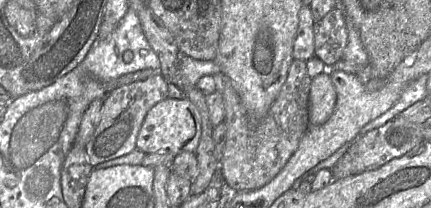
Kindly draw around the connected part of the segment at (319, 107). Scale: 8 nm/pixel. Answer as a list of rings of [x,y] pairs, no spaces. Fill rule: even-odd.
[[[329,70],[312,79],[309,93],[310,126],[324,124],[332,115],[337,100]]]

